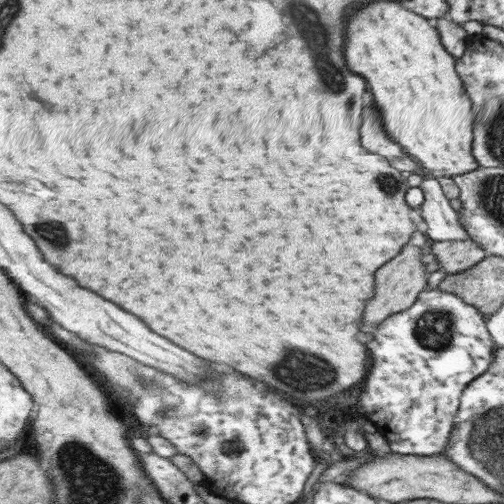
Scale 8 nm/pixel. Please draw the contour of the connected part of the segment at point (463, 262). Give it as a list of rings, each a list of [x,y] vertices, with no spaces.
[[[469,238],[453,242],[434,241],[430,248],[446,276],[467,270],[485,257],[484,249]]]

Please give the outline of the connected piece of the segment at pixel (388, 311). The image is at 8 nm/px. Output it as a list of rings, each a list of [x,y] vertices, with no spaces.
[[[408,242],[399,249],[399,254],[391,258],[387,264],[377,268],[375,272],[375,296],[365,306],[365,324],[379,324],[385,318],[408,309],[418,298],[423,290],[425,282],[425,268],[419,262],[419,250],[417,246],[411,246]]]

